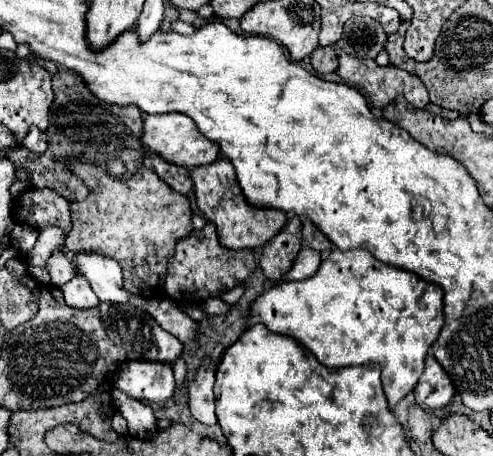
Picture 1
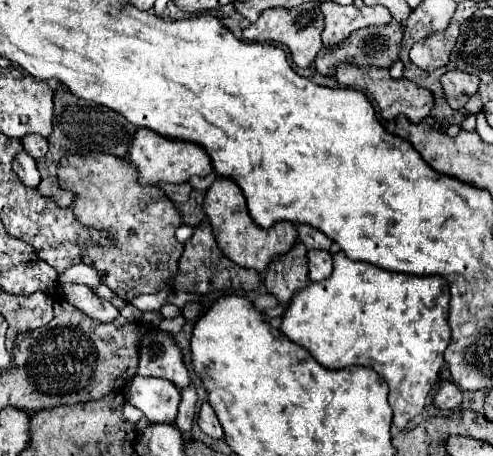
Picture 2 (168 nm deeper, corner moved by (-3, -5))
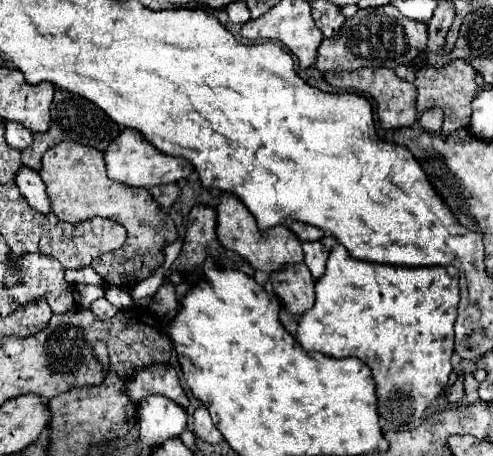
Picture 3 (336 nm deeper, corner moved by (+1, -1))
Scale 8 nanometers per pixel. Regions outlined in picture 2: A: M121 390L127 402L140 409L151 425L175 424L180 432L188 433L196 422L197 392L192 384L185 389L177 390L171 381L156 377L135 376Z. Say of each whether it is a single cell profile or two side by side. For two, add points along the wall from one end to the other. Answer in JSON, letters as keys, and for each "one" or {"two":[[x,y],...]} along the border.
{"A":{"two":[[181,390],[178,407],[175,423]]}}

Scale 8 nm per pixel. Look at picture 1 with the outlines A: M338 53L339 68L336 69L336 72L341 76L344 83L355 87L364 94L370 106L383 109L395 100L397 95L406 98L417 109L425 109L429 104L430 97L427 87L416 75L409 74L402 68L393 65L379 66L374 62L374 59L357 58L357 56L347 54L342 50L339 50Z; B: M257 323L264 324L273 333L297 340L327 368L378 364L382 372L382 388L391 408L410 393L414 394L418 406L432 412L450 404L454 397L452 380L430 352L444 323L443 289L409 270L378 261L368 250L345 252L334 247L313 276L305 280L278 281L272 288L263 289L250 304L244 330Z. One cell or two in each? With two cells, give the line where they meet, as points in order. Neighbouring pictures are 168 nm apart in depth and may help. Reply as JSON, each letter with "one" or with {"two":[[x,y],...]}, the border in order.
{"A":"one","B":{"two":[[429,351],[424,358],[423,370],[412,392]]}}

